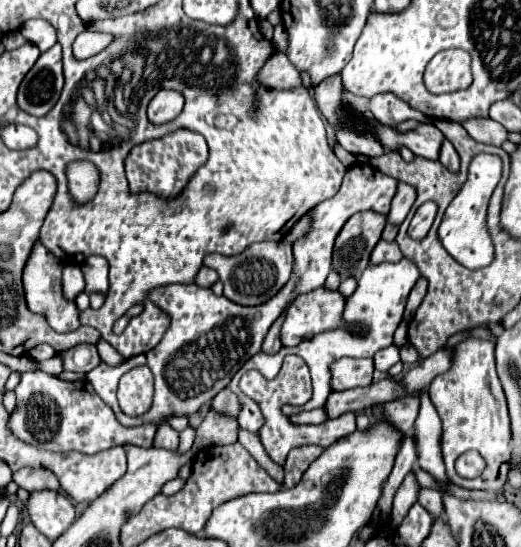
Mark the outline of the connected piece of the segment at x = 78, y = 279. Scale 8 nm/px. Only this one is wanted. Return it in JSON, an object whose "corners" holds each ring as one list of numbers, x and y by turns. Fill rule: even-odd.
{"corners":[[66,264,62,276,62,292,66,300,76,300,80,292,84,292,84,276,78,264]]}

